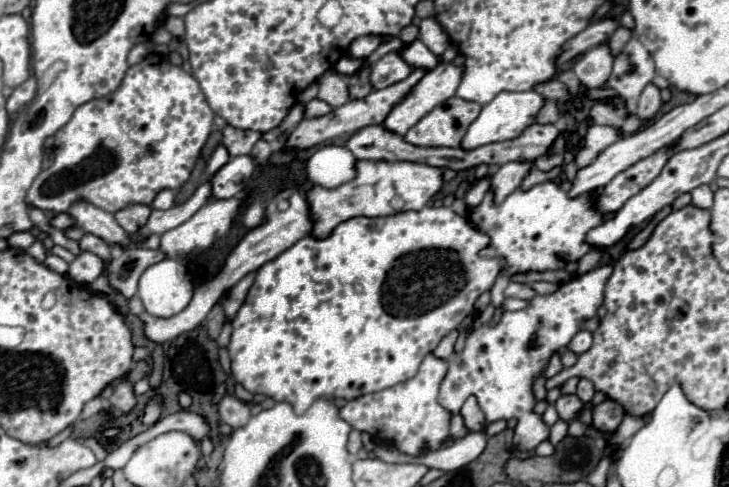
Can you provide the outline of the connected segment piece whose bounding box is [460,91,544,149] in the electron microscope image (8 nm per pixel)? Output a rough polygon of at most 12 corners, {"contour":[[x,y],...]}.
{"contour":[[502,91],[460,147],[508,141],[536,121],[538,91]]}

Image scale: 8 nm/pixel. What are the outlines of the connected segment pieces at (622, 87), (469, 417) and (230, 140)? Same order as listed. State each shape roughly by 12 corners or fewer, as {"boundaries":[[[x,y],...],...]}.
{"boundaries":[[[632,37],[614,59],[608,87],[634,115],[642,89],[654,77],[654,61]],[[474,395],[460,415],[470,433],[484,431],[486,417]],[[224,127],[230,157],[250,155],[260,133]]]}

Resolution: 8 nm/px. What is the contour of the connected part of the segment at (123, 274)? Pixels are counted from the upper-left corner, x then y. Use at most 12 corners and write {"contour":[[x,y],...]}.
{"contour":[[146,247],[122,251],[108,265],[114,289],[132,297],[138,279],[164,259]]}

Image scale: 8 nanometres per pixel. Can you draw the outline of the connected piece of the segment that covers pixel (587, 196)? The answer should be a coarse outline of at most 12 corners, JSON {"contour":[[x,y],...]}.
{"contour":[[570,181],[488,191],[466,215],[500,273],[542,273],[592,251],[596,191]]}

